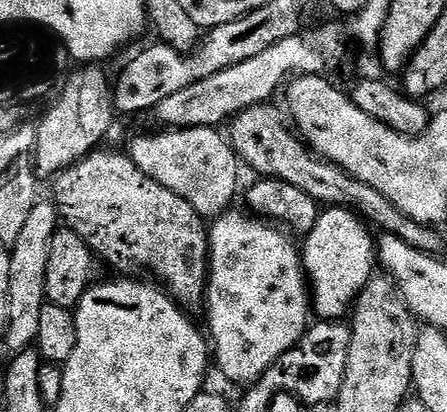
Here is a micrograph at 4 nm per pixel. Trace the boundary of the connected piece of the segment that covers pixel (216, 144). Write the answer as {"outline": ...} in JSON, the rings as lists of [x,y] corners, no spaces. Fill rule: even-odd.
{"outline":[[[174,128],[172,130],[157,130],[150,136],[137,136],[130,142],[127,154],[147,174],[147,178],[155,178],[159,186],[167,186],[179,198],[191,202],[191,206],[203,218],[217,218],[221,213],[230,211],[233,195],[237,192],[237,168],[239,157],[232,144],[224,135],[220,136],[217,128]]]}

